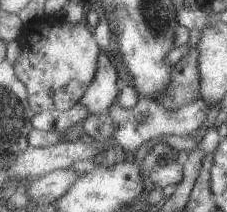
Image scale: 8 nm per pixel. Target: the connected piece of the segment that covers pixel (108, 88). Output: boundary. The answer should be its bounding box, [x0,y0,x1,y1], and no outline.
[79,51,121,114]

